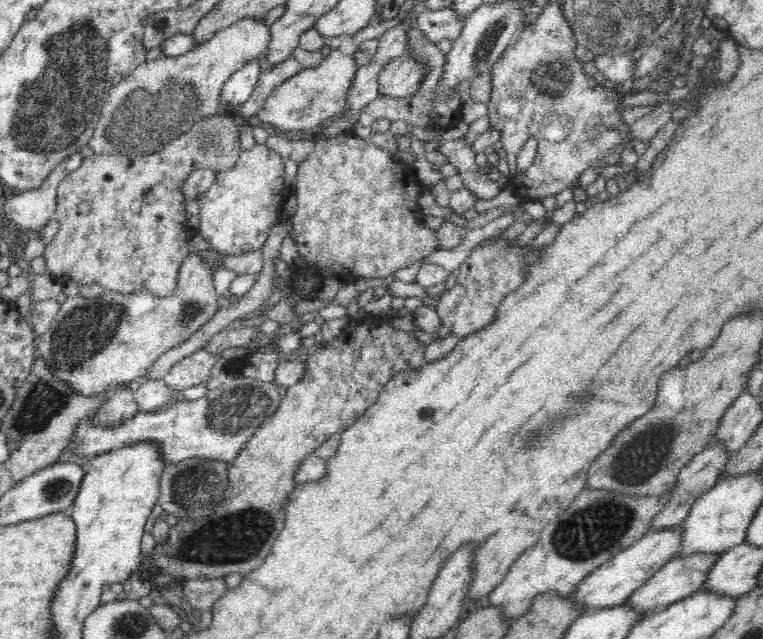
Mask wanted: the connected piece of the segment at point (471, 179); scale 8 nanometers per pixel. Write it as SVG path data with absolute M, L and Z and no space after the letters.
M464 138L456 140L444 140L438 144L436 148L438 153L444 155L452 165L454 165L463 180L465 188L474 194L474 196L480 196L480 198L486 198L486 194L498 192L497 185L489 185L489 189L482 190L476 186L476 180L478 180L478 172L480 168L475 163L475 153L473 148L468 147L464 143Z

